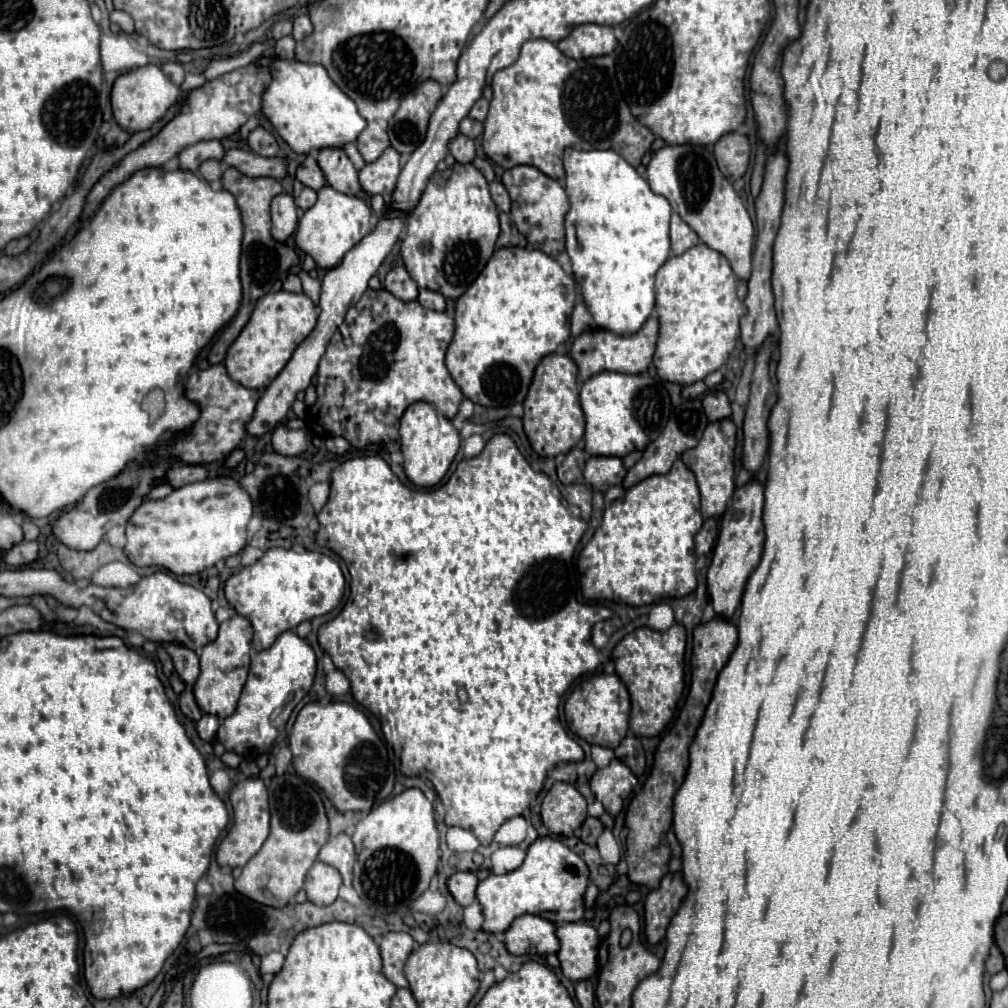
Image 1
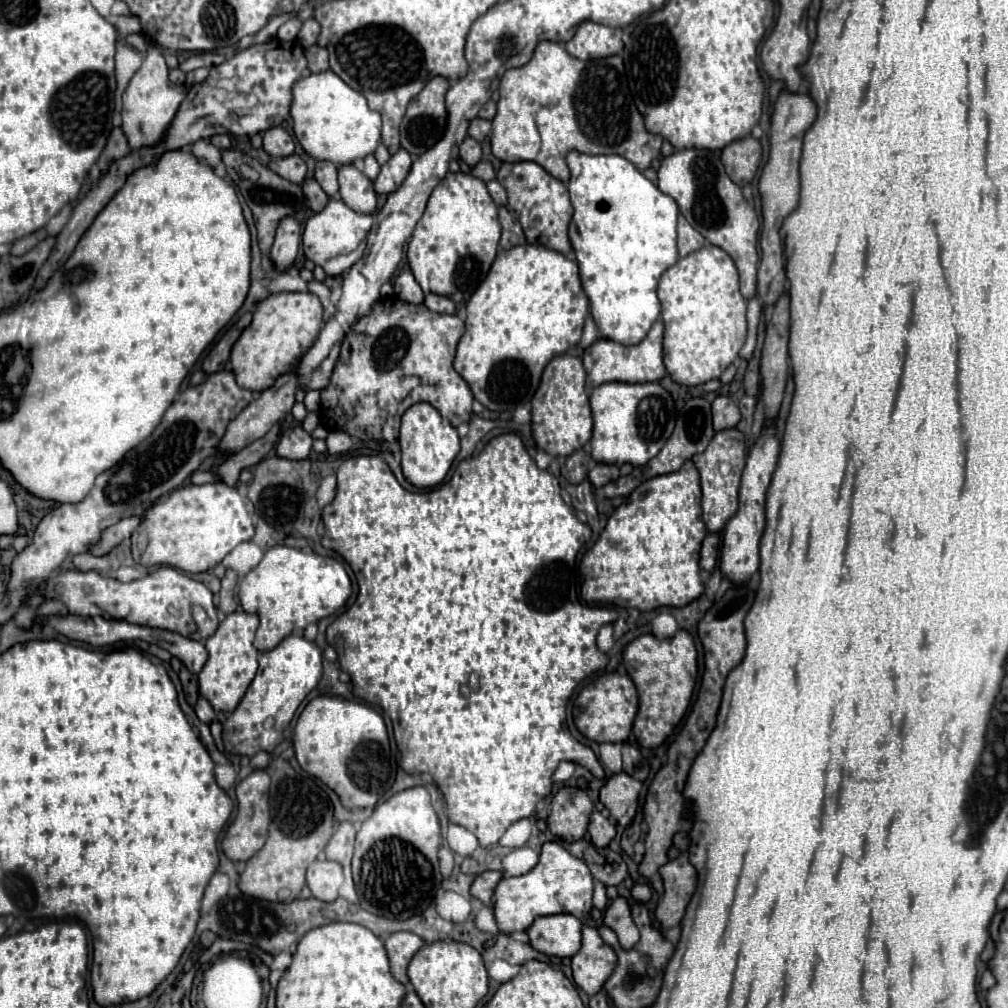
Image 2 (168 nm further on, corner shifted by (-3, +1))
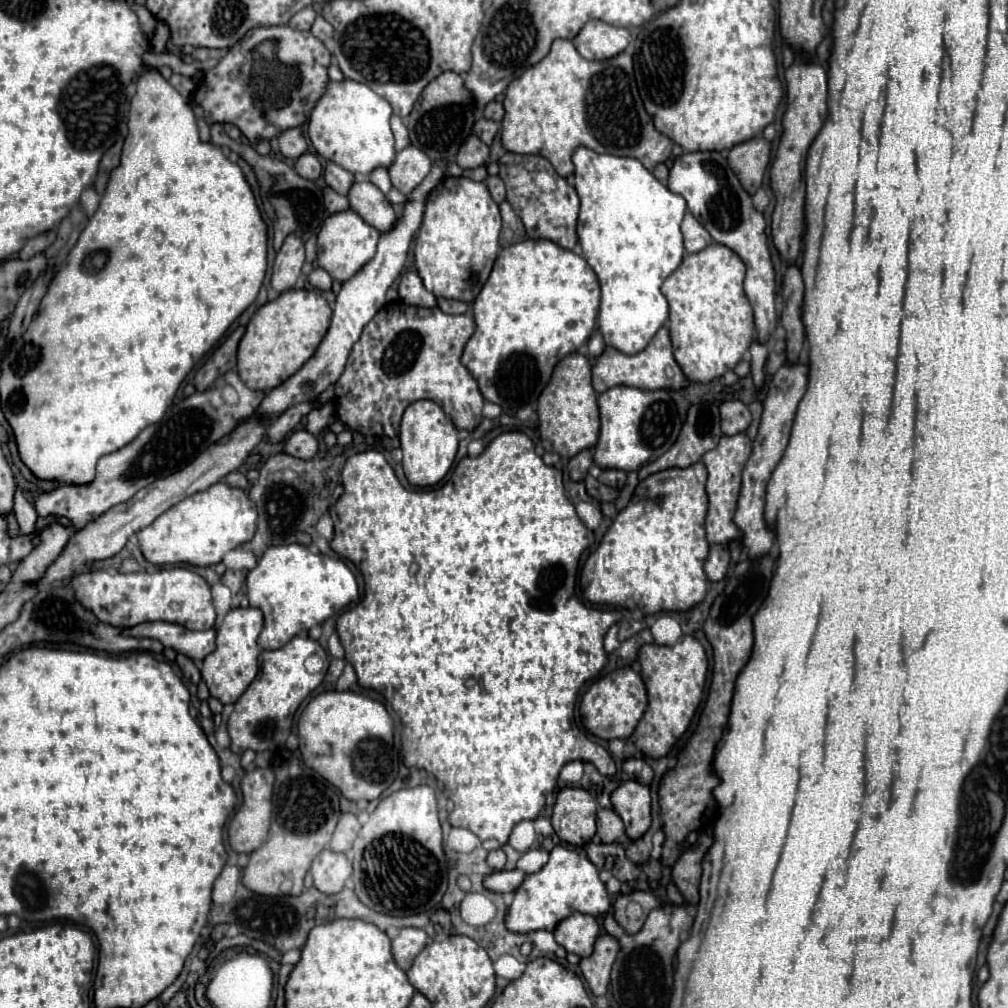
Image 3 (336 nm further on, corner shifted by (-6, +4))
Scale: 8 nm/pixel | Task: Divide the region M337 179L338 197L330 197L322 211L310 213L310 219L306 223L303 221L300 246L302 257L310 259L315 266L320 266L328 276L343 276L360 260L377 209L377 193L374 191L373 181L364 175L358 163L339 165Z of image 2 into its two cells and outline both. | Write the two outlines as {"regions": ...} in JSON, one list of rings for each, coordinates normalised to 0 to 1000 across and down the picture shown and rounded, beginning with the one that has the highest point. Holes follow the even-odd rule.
{"regions":[[[[355,162],[336,164],[334,169],[336,183],[335,195],[351,206],[351,209],[371,212],[374,191],[370,187],[370,180],[365,178]]],[[[327,195],[319,209],[308,211],[307,214],[304,221],[301,219],[298,244],[300,255],[308,257],[313,264],[317,264],[325,274],[342,273],[361,251],[371,212],[351,209],[339,196]]]]}

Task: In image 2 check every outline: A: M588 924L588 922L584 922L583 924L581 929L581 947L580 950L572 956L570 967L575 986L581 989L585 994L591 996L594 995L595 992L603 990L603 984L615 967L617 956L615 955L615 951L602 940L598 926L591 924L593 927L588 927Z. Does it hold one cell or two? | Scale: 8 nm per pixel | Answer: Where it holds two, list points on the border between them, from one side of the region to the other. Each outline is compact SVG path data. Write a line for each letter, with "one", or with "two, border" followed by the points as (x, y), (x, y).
A: one

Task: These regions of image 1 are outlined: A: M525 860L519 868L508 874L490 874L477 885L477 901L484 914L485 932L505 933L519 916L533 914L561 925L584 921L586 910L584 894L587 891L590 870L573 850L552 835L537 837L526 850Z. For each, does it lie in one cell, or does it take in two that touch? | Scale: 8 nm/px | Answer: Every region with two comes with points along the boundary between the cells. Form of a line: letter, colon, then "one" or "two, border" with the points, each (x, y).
A: one

